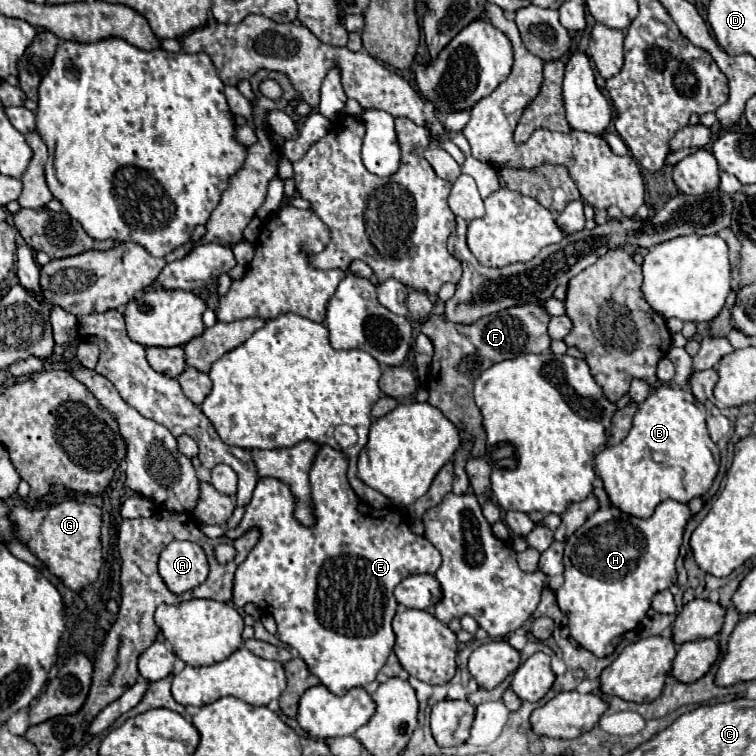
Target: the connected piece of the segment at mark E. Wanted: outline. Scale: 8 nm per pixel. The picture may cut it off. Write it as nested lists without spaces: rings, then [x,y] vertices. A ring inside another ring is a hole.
[[[328,445],[318,449],[310,469],[312,499],[316,503],[314,527],[302,527],[296,523],[292,515],[294,495],[278,479],[264,477],[258,479],[240,525],[236,529],[228,529],[226,533],[228,539],[238,539],[252,527],[260,529],[258,543],[246,561],[236,569],[232,589],[234,605],[244,607],[246,603],[256,603],[262,611],[268,611],[278,623],[278,639],[296,649],[310,673],[316,675],[334,695],[344,695],[354,687],[372,683],[392,653],[394,631],[390,623],[398,605],[392,593],[394,587],[408,575],[434,575],[436,567],[440,567],[440,553],[432,547],[432,543],[428,543],[426,537],[414,535],[392,507],[366,507],[350,487],[346,471],[348,459],[342,451]]]

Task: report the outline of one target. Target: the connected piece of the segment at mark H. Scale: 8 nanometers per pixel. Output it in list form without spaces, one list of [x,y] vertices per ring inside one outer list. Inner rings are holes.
[[[674,499],[662,501],[648,519],[626,515],[618,507],[604,507],[566,541],[564,585],[556,591],[556,597],[562,613],[570,619],[570,635],[584,649],[596,657],[614,653],[620,637],[646,617],[654,593],[674,585],[674,563],[688,519],[688,505]]]

